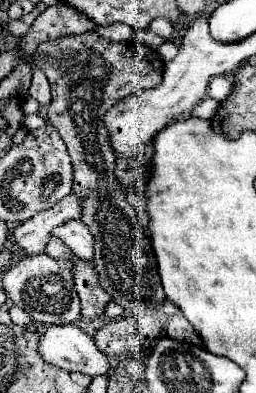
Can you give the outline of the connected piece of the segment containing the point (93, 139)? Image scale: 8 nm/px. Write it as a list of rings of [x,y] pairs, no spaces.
[[[88,31],[80,35],[66,35],[66,37],[46,41],[34,51],[32,57],[34,57],[34,63],[46,73],[50,87],[52,87],[52,103],[48,107],[48,121],[60,131],[60,137],[64,139],[68,153],[72,157],[72,165],[74,165],[72,191],[82,195],[82,201],[84,201],[82,221],[88,225],[90,233],[94,235],[94,249],[96,249],[94,269],[100,275],[98,279],[100,285],[106,289],[112,301],[122,305],[124,309],[132,309],[136,301],[150,301],[150,303],[164,301],[164,291],[162,291],[162,283],[158,277],[158,267],[156,267],[156,257],[152,251],[150,235],[146,235],[146,245],[144,245],[146,227],[140,225],[140,213],[136,207],[132,207],[124,199],[126,197],[124,187],[120,187],[112,175],[116,153],[110,145],[110,133],[104,123],[104,115],[118,101],[122,101],[124,97],[132,93],[146,91],[150,87],[160,85],[162,73],[164,73],[164,61],[154,49],[150,49],[148,45],[140,41],[116,43],[100,37],[96,31]]]

